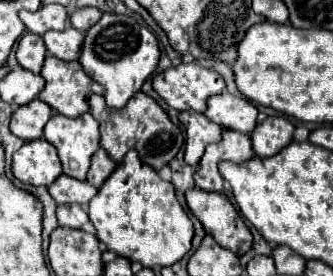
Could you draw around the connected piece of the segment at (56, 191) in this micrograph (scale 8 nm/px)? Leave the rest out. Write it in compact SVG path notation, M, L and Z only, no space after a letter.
M59 175L55 179L55 183L49 185L49 193L59 205L63 205L63 203L87 205L89 199L97 193L97 189L93 185L89 185L87 181L77 181L69 175Z

